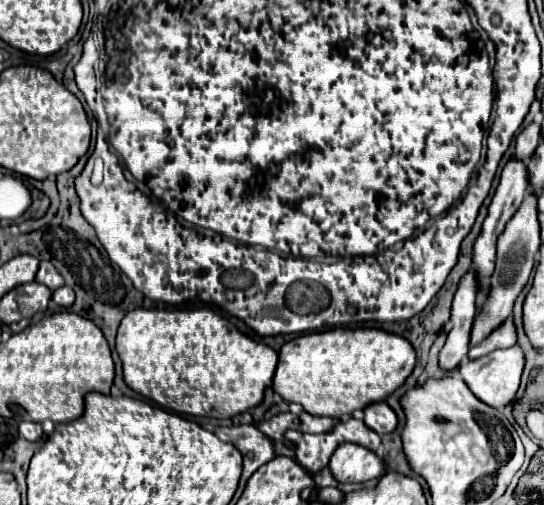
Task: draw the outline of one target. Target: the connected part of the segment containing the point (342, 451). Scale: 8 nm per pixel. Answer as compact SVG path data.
M343 443L333 453L329 469L341 483L363 483L381 477L381 473L385 471L385 463L375 451L367 447Z

